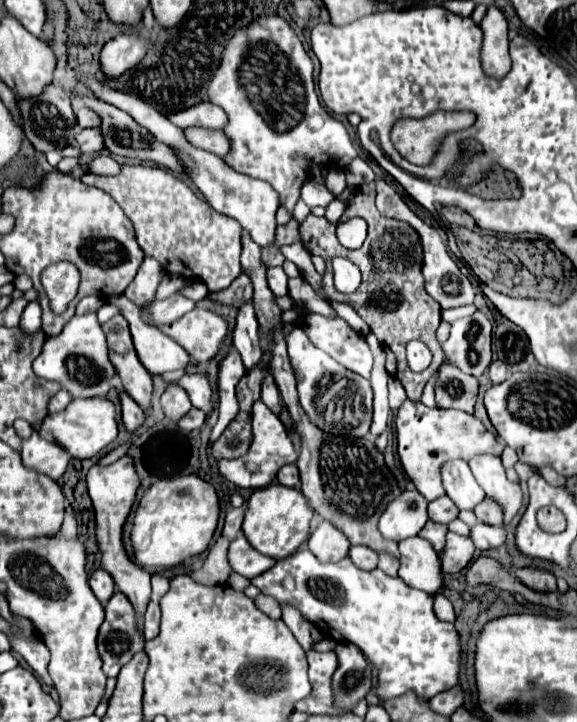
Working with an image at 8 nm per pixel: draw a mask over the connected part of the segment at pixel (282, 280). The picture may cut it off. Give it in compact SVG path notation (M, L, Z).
M271 267L267 269L267 283L269 289L273 291L273 295L287 295L287 275L283 271L283 267Z

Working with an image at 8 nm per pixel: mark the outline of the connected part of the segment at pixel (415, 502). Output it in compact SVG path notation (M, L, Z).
M403 491L401 499L389 503L379 519L379 531L385 539L403 541L415 537L427 523L427 501L419 491Z

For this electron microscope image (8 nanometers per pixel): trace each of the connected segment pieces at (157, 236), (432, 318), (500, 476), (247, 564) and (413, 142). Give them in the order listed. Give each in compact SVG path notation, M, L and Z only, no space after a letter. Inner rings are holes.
M123 163L119 175L101 177L85 173L79 179L85 185L109 193L119 203L135 227L137 243L143 253L157 259L167 273L203 281L211 293L227 289L241 273L241 225L235 223L235 219L217 213L207 201L201 201L165 167L151 163Z
M367 183L357 189L353 203L347 205L347 209L339 221L343 223L351 217L363 217L369 223L369 235L367 235L363 247L359 247L355 251L349 251L349 249L341 247L341 243L337 243L337 237L335 237L337 225L327 221L325 217L307 215L307 219L301 223L301 229L299 229L299 231L303 231L301 241L307 247L307 251L313 255L321 255L327 261L327 269L325 269L325 275L321 281L321 291L317 291L317 295L325 301L335 301L337 291L333 287L331 257L335 257L335 255L345 257L361 269L363 281L361 281L359 289L351 295L345 295L343 299L347 303L351 303L351 307L363 317L363 321L371 327L371 331L375 333L379 343L397 355L397 375L395 377L405 387L407 397L411 401L419 401L423 395L425 383L431 379L431 375L437 371L439 363L443 361L443 349L435 339L435 331L441 323L441 311L439 311L439 303L431 295L427 295L427 291L423 287L423 275L421 275L421 257L423 255L421 255L419 235L411 225L379 215L377 207L375 207L375 183ZM411 339L423 341L433 353L433 361L423 373L413 373L407 365L405 345Z
M475 455L469 459L469 467L477 479L477 483L483 487L487 497L499 501L505 509L505 523L509 523L519 507L523 493L519 485L511 483L505 477L505 467L501 463L499 455Z
M241 533L229 545L229 563L231 563L231 569L235 573L239 573L239 575L243 575L247 579L253 579L255 575L261 575L263 571L271 569L275 565L275 559L255 551L251 547L251 543L247 543L245 535Z
M435 111L423 119L399 119L391 129L391 141L407 161L427 165L445 133L471 127L473 123L475 113L471 111Z

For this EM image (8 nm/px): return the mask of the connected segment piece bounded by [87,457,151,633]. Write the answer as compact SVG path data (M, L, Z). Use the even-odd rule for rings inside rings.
M121 457L119 461L107 467L93 465L87 473L87 489L93 501L95 519L97 519L97 541L101 549L101 567L113 577L117 591L121 591L131 601L135 609L135 617L137 617L137 629L143 633L143 615L145 615L145 607L151 597L151 573L131 563L121 543L121 527L131 511L135 493L139 489L139 479L137 479L131 457Z

